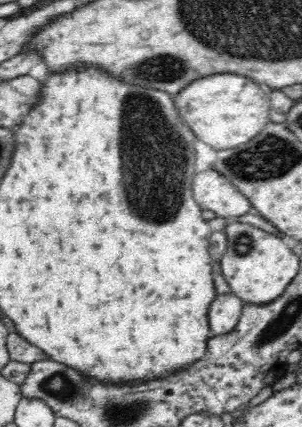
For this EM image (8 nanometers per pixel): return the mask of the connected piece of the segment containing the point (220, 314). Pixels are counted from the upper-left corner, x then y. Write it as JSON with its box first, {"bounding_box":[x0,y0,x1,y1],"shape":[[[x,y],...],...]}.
{"bounding_box":[209,292,243,336],"shape":[[[229,292],[216,294],[209,308],[209,327],[212,336],[229,333],[235,329],[242,314],[243,300]]]}

